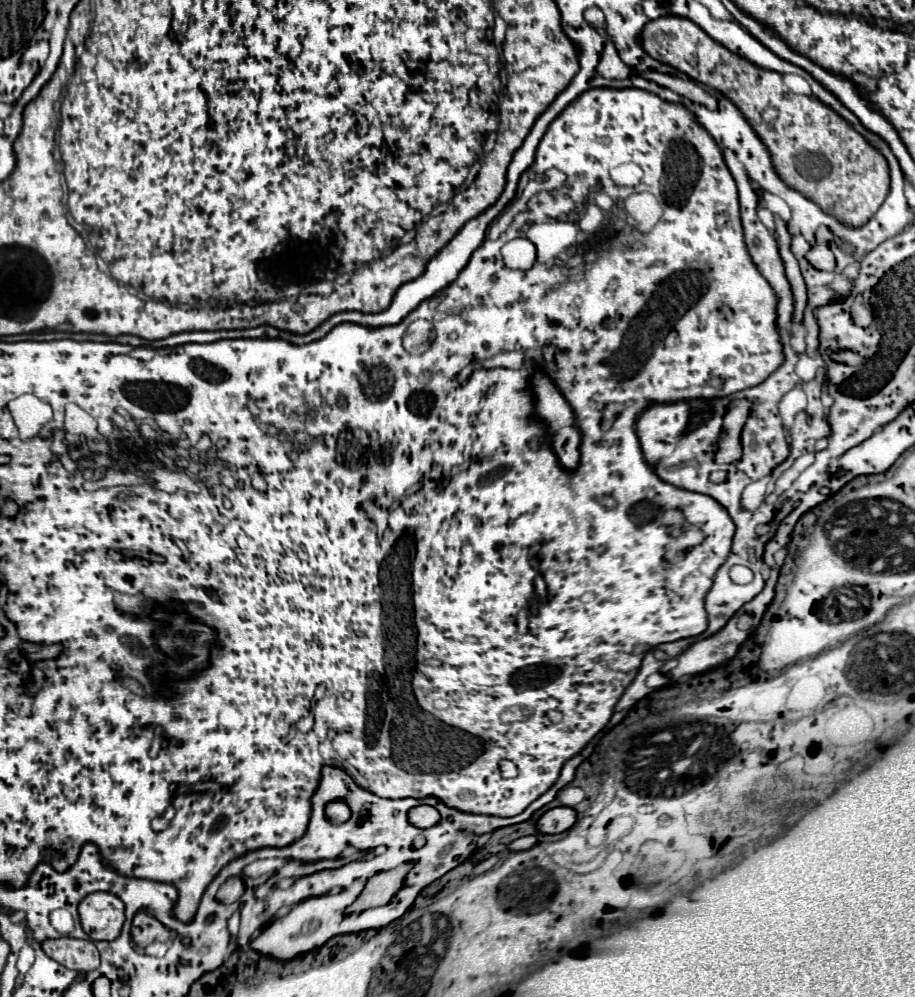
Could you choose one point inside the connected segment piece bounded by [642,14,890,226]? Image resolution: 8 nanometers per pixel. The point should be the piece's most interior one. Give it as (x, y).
(816, 151)

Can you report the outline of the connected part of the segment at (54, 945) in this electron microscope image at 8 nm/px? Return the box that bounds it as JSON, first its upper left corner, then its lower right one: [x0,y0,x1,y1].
[40,936,100,972]

